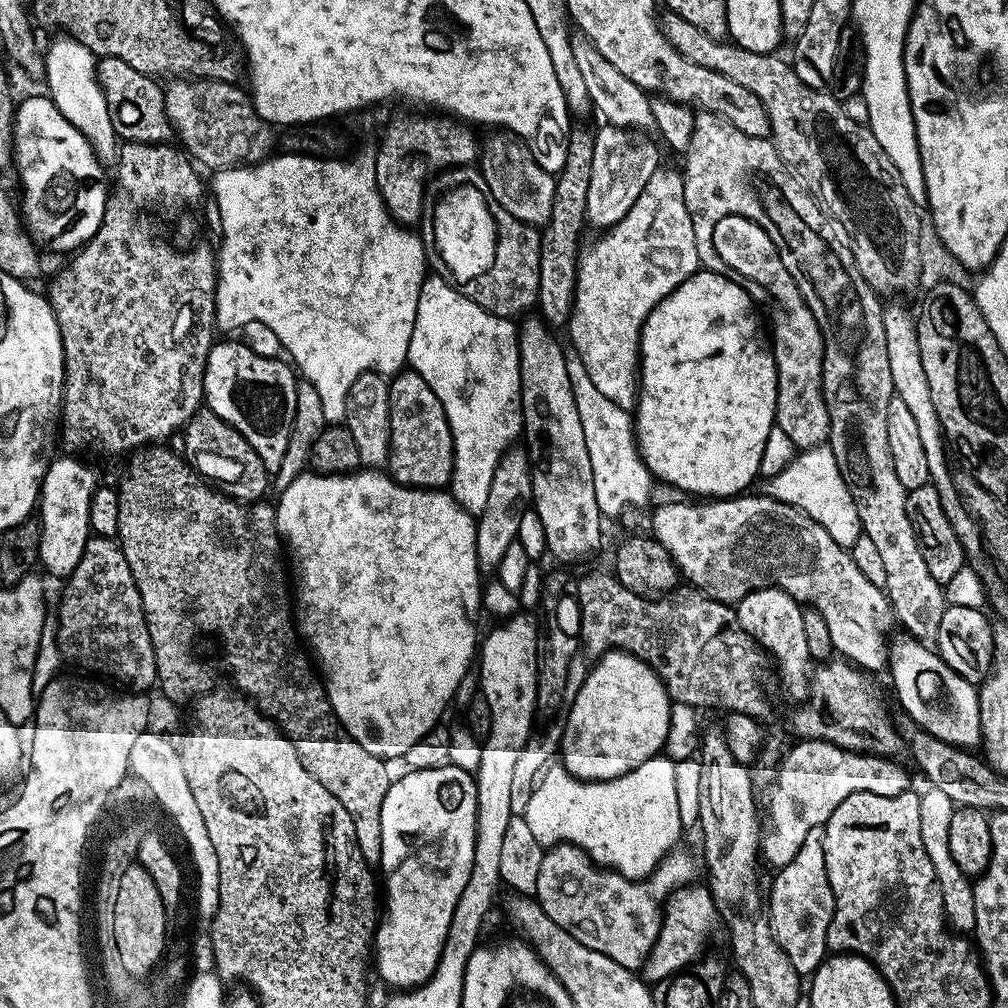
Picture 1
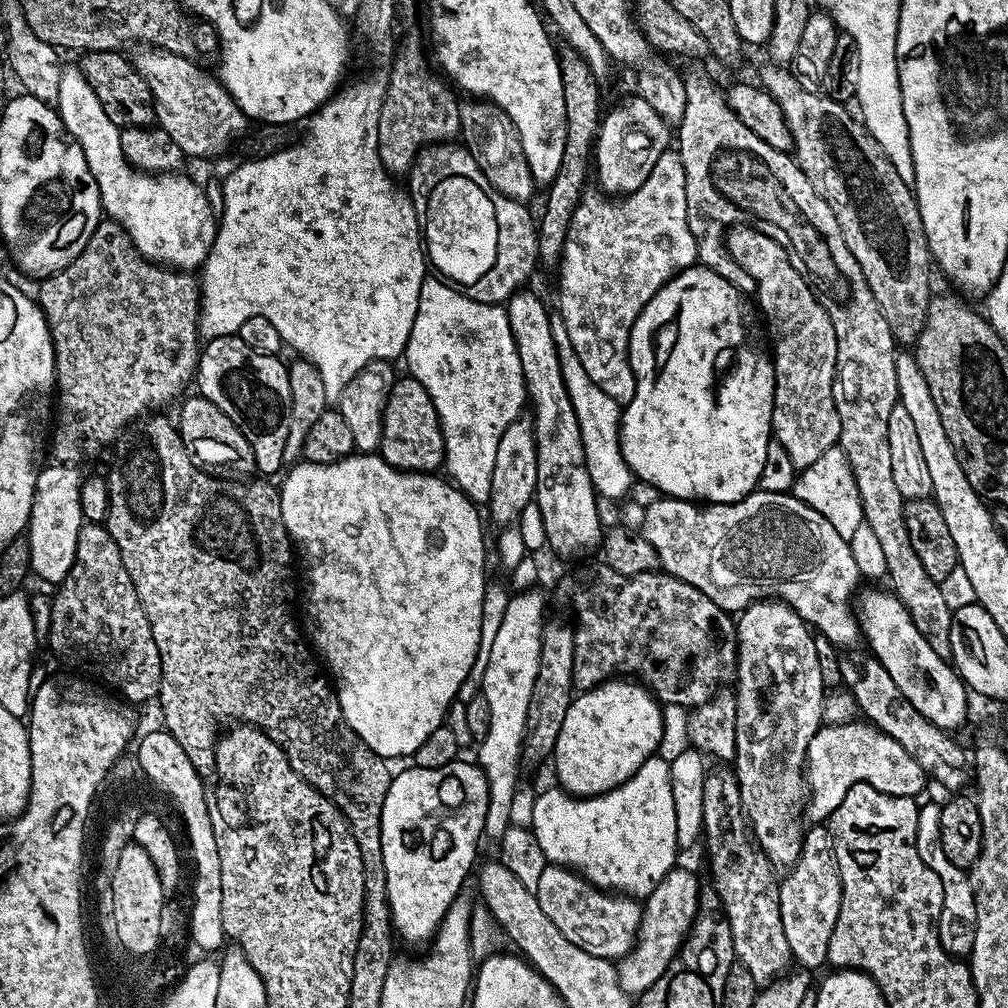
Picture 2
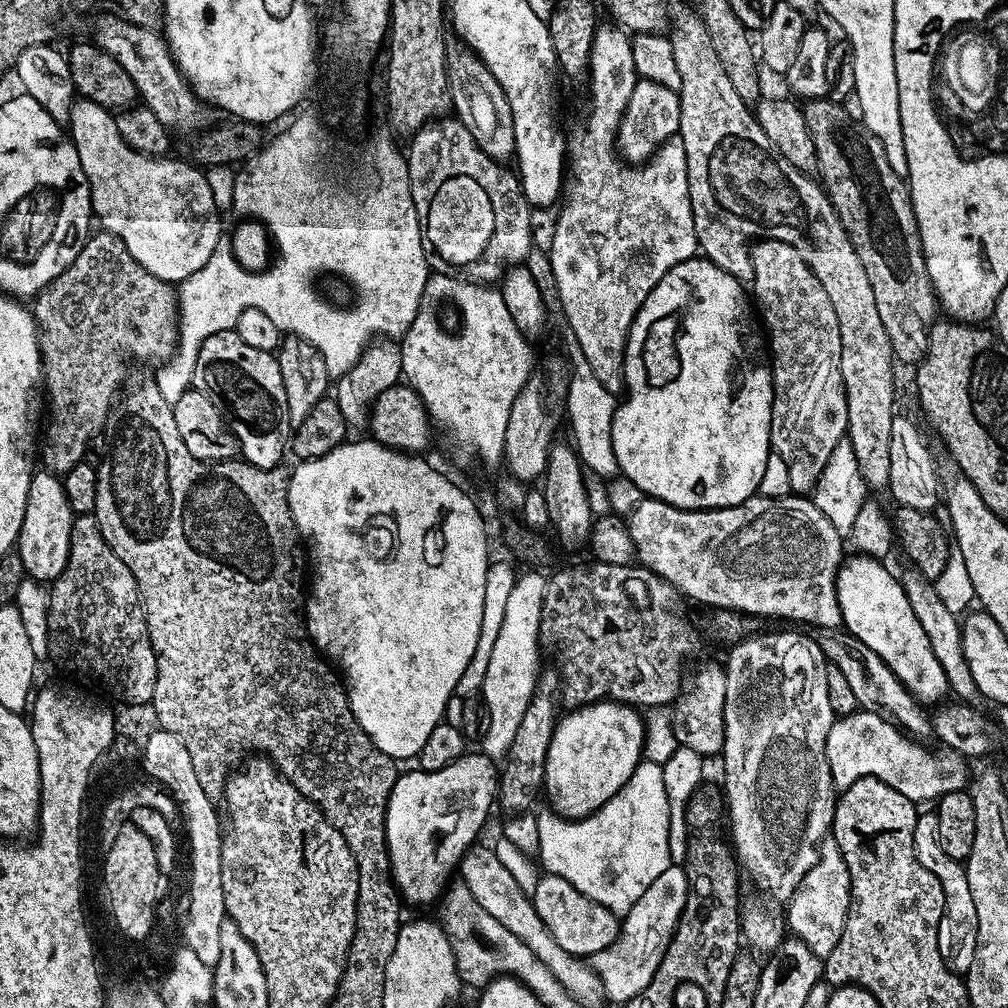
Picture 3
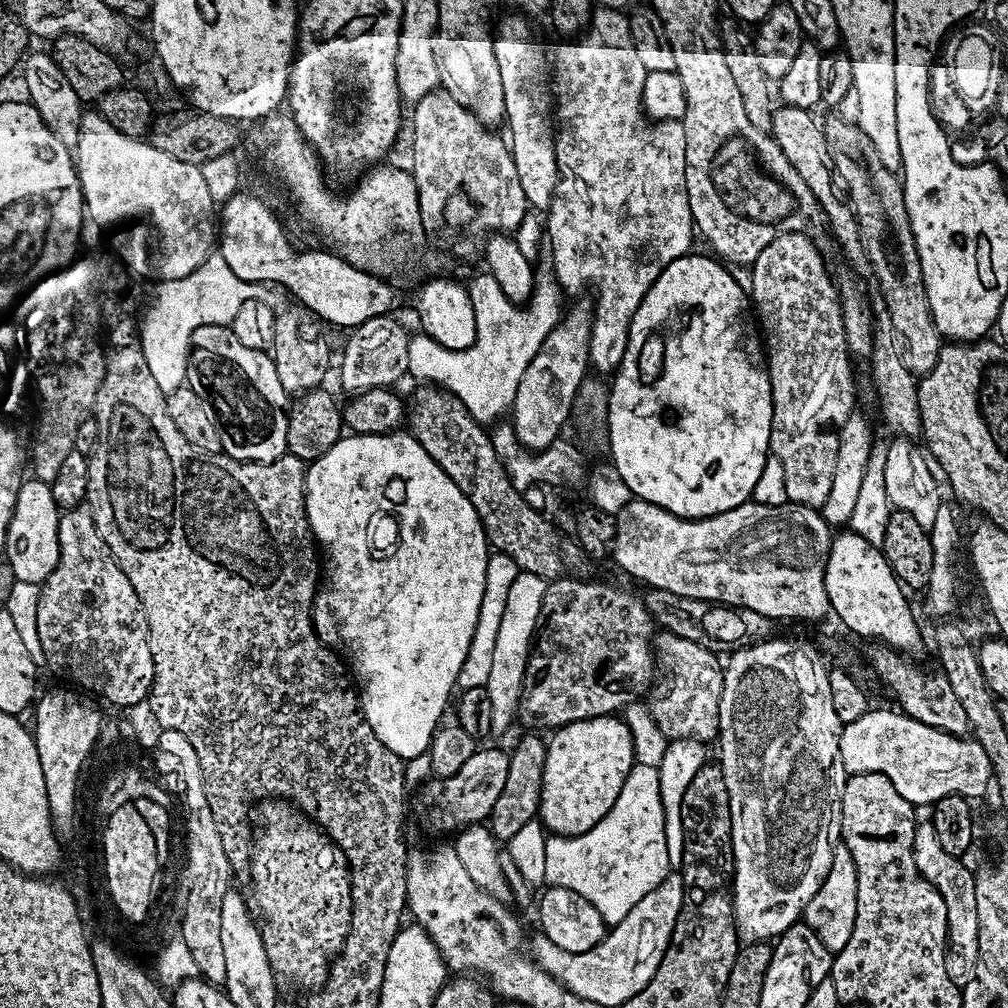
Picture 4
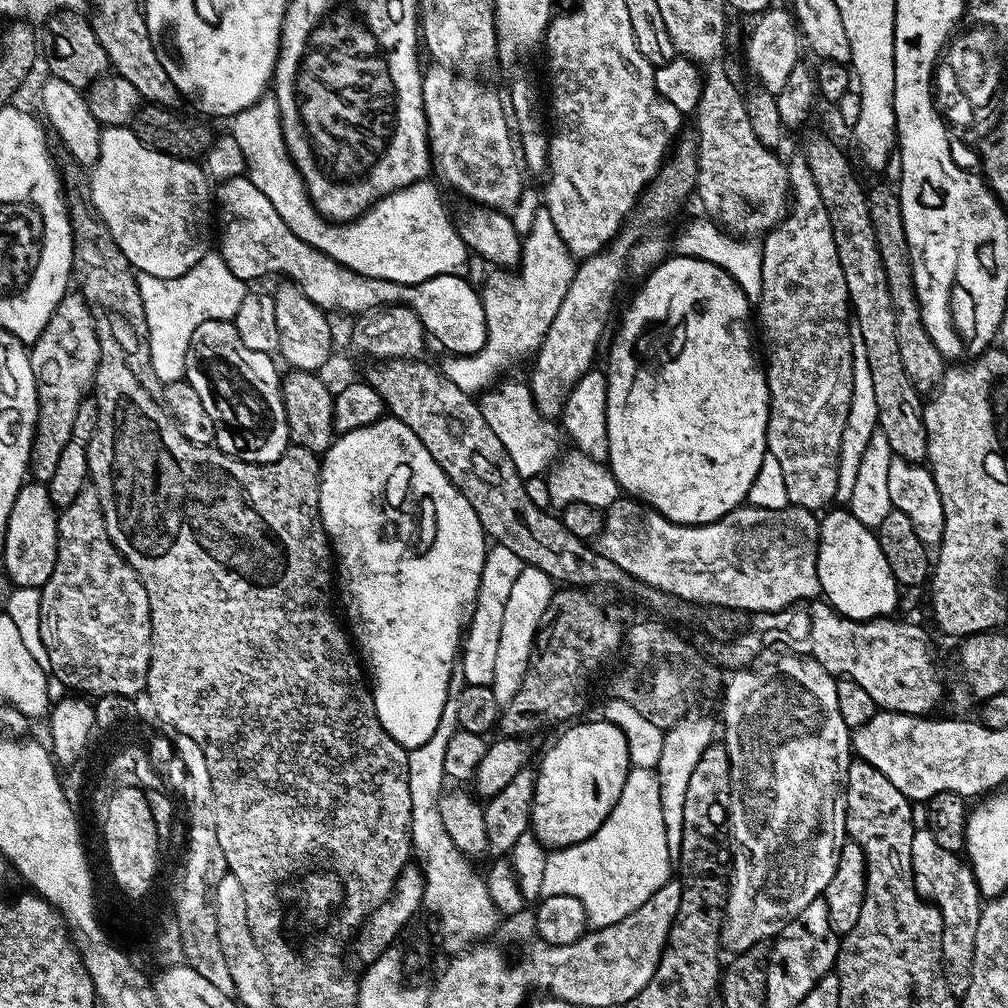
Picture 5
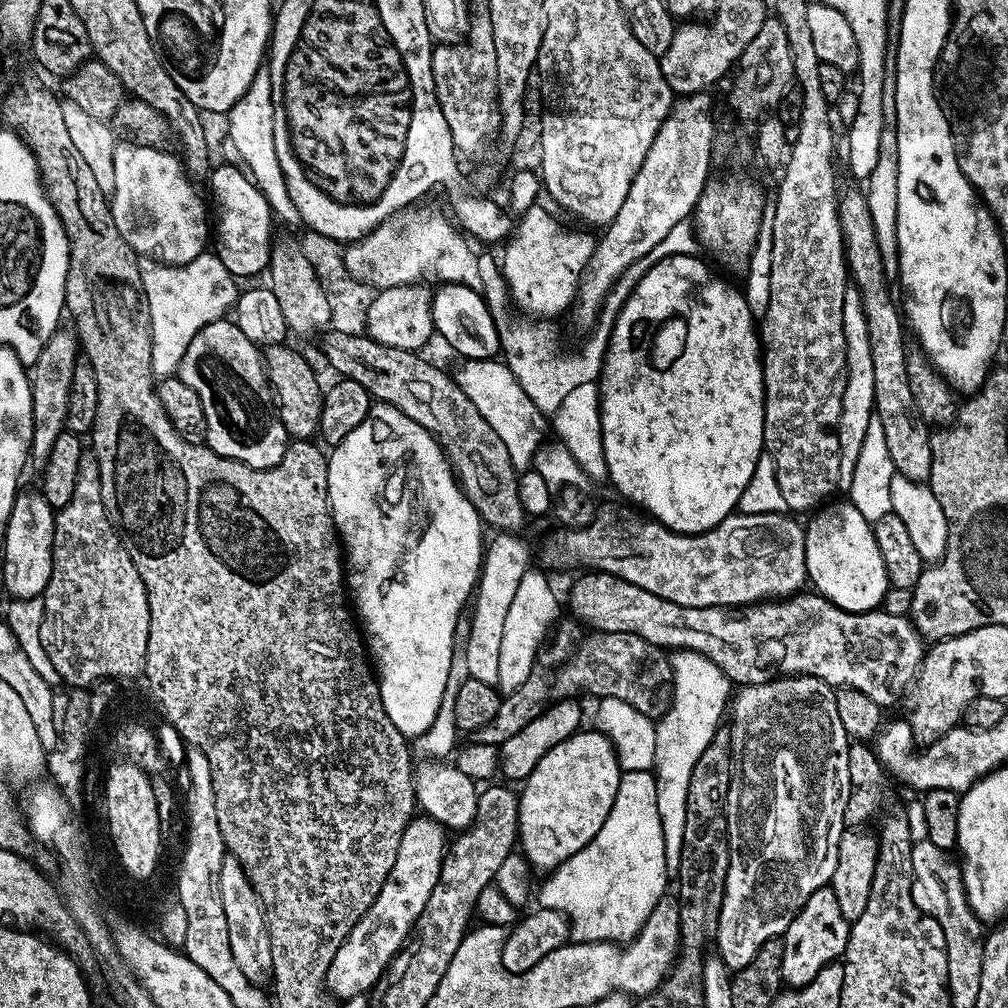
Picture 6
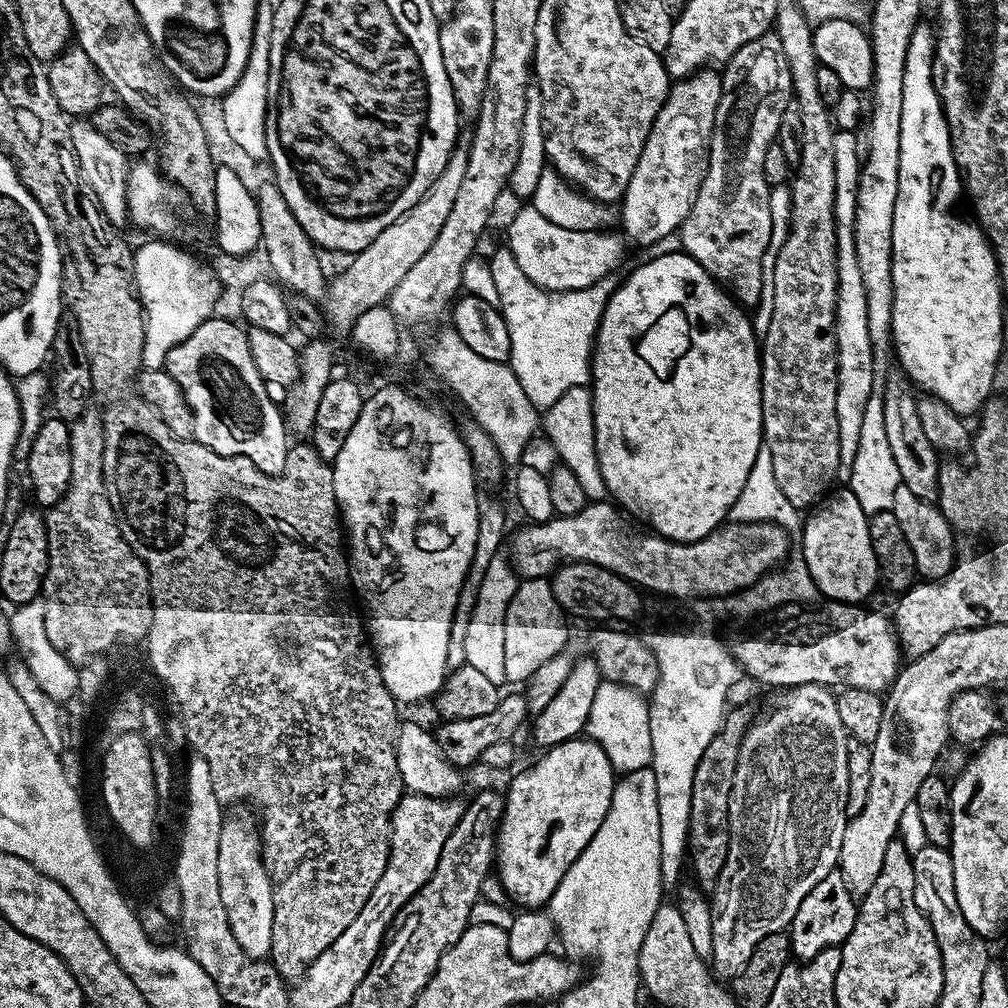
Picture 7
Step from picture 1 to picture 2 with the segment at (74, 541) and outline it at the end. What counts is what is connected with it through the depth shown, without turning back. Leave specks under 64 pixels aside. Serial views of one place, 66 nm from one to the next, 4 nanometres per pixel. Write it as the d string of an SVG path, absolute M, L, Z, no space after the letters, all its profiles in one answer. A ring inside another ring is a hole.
M55 462L49 465L49 468L41 467L36 473L36 489L26 539L30 546L31 575L45 580L51 586L58 586L66 578L66 574L70 574L70 566L74 566L78 534L86 521L80 505L81 469L71 464Z

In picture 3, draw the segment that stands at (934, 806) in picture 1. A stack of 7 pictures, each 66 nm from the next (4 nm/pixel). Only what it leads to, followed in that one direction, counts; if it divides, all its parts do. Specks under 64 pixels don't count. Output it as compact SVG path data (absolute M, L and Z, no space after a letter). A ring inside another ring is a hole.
M921 811L914 826L914 850L918 862L942 882L944 895L944 918L940 925L940 953L949 972L967 974L974 962L976 931L978 930L978 910L974 910L974 894L970 894L970 882L964 873L965 865L944 853L938 842L938 818L935 811Z

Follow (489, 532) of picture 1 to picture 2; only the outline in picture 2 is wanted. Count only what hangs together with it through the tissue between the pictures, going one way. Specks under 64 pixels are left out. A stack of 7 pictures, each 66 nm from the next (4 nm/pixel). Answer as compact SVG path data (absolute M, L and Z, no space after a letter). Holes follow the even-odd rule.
M521 414L502 434L498 442L498 454L494 458L494 474L490 478L490 494L486 511L496 526L519 521L522 510L533 503L538 482L538 456L535 452L535 426L533 417Z

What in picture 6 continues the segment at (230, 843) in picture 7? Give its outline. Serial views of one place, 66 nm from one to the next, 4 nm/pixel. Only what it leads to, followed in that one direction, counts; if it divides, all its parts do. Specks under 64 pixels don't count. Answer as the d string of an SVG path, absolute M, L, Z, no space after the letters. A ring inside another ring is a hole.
M225 855L220 871L220 897L222 910L226 910L228 923L228 945L230 954L234 954L234 962L238 962L238 970L250 978L257 986L264 986L272 979L272 959L270 958L270 938L264 925L264 909L260 907L260 899L252 889L250 878L236 857Z

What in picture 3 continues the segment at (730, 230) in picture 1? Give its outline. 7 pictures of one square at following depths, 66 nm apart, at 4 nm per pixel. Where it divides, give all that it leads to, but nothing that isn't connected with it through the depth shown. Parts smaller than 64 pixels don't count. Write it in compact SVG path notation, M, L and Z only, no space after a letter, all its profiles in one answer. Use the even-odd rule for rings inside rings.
M762 240L755 247L750 252L750 288L770 345L771 451L786 462L792 492L808 494L815 489L822 470L826 470L834 446L842 443L848 430L838 314L834 314L830 294L826 294L822 282L794 246L781 240Z

